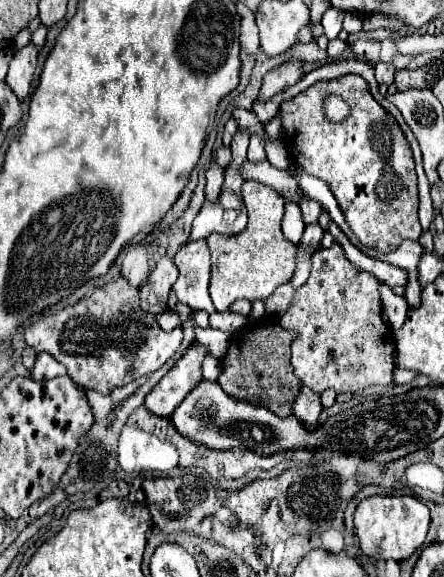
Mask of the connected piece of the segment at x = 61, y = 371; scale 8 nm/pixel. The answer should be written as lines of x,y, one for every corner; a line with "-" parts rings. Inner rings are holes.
39,353
37,355
37,361
35,361
35,367
31,369
31,379
35,381
43,381
43,379
55,379
55,377
61,377
65,375
65,367
61,363
57,363
51,355
47,353

